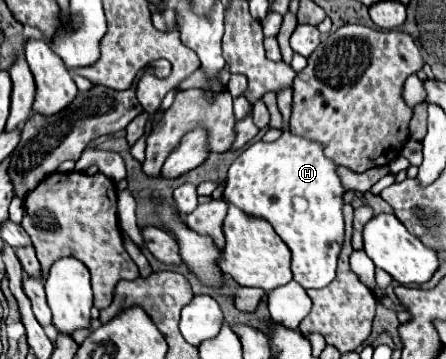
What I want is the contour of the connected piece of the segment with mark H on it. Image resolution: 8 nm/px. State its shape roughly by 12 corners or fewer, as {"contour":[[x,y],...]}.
{"contour":[[283,132],[229,168],[225,200],[265,218],[293,280],[323,288],[343,244],[335,164]]}

